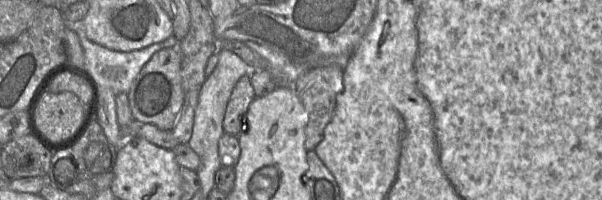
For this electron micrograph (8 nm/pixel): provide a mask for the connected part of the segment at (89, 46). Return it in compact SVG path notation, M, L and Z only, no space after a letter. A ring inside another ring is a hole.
M83 21L76 23L66 23L66 28L74 30L79 36L80 43L85 55L85 64L83 68L85 68L90 73L98 86L110 88L115 94L127 94L143 66L156 52L160 51L162 48L179 46L179 42L181 41L172 35L163 42L150 45L141 50L121 52L108 49L89 40L83 29Z

